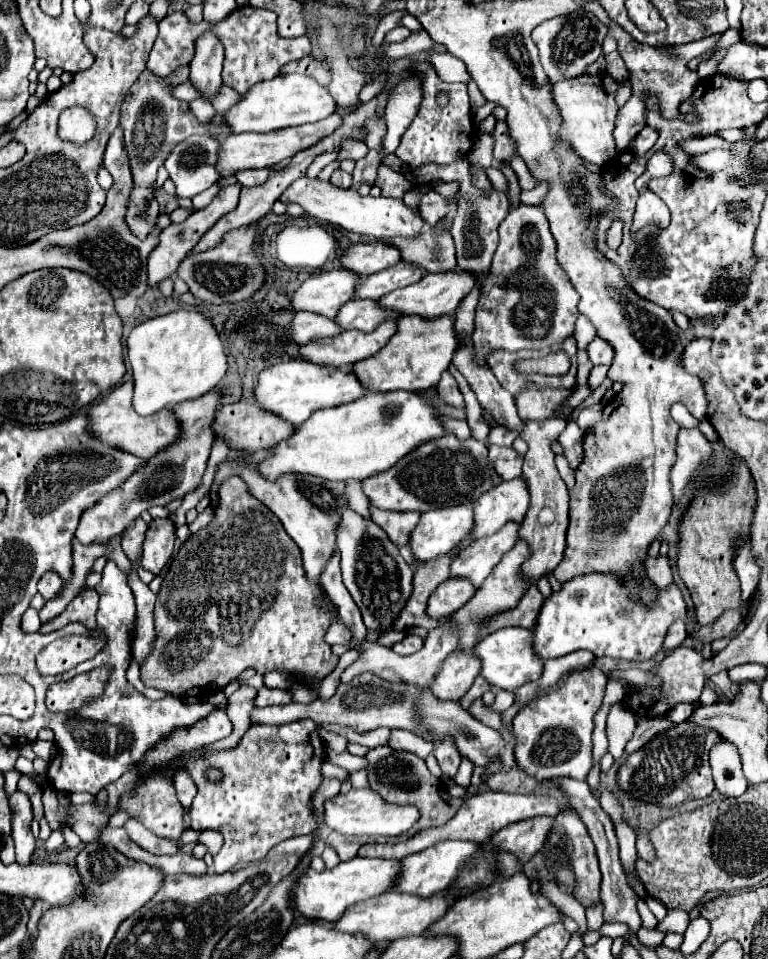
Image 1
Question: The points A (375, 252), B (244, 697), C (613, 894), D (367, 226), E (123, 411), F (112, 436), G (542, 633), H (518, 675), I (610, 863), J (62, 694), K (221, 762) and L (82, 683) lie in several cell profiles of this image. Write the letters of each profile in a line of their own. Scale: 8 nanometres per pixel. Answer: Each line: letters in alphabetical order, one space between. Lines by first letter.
A
B
C I
D
E F
G
H
J L
K

